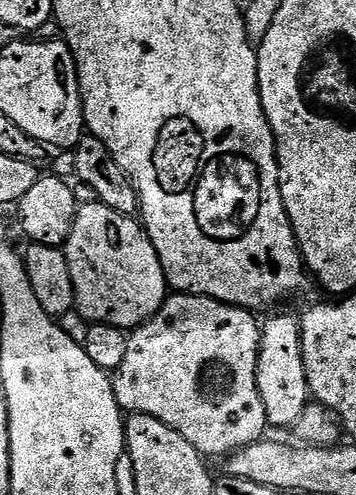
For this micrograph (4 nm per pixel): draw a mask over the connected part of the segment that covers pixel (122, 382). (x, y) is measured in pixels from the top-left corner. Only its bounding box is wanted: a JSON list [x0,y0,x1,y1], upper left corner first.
[113,293,267,459]

